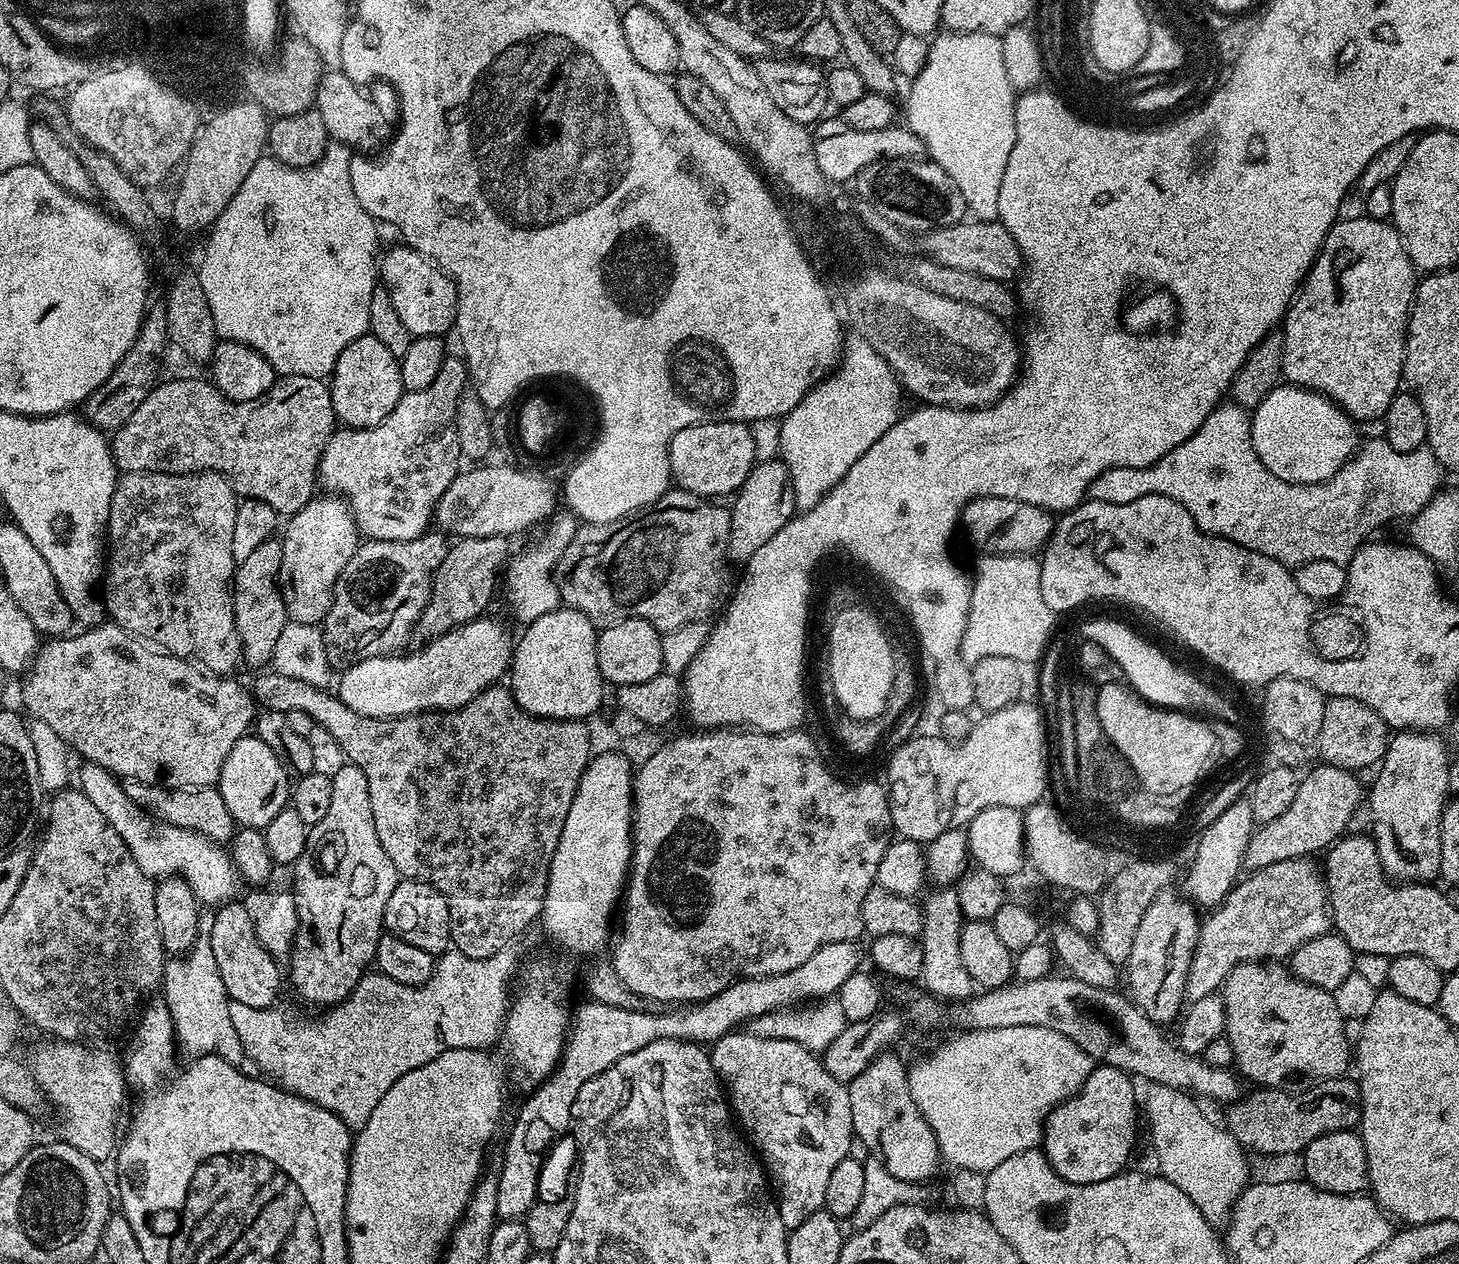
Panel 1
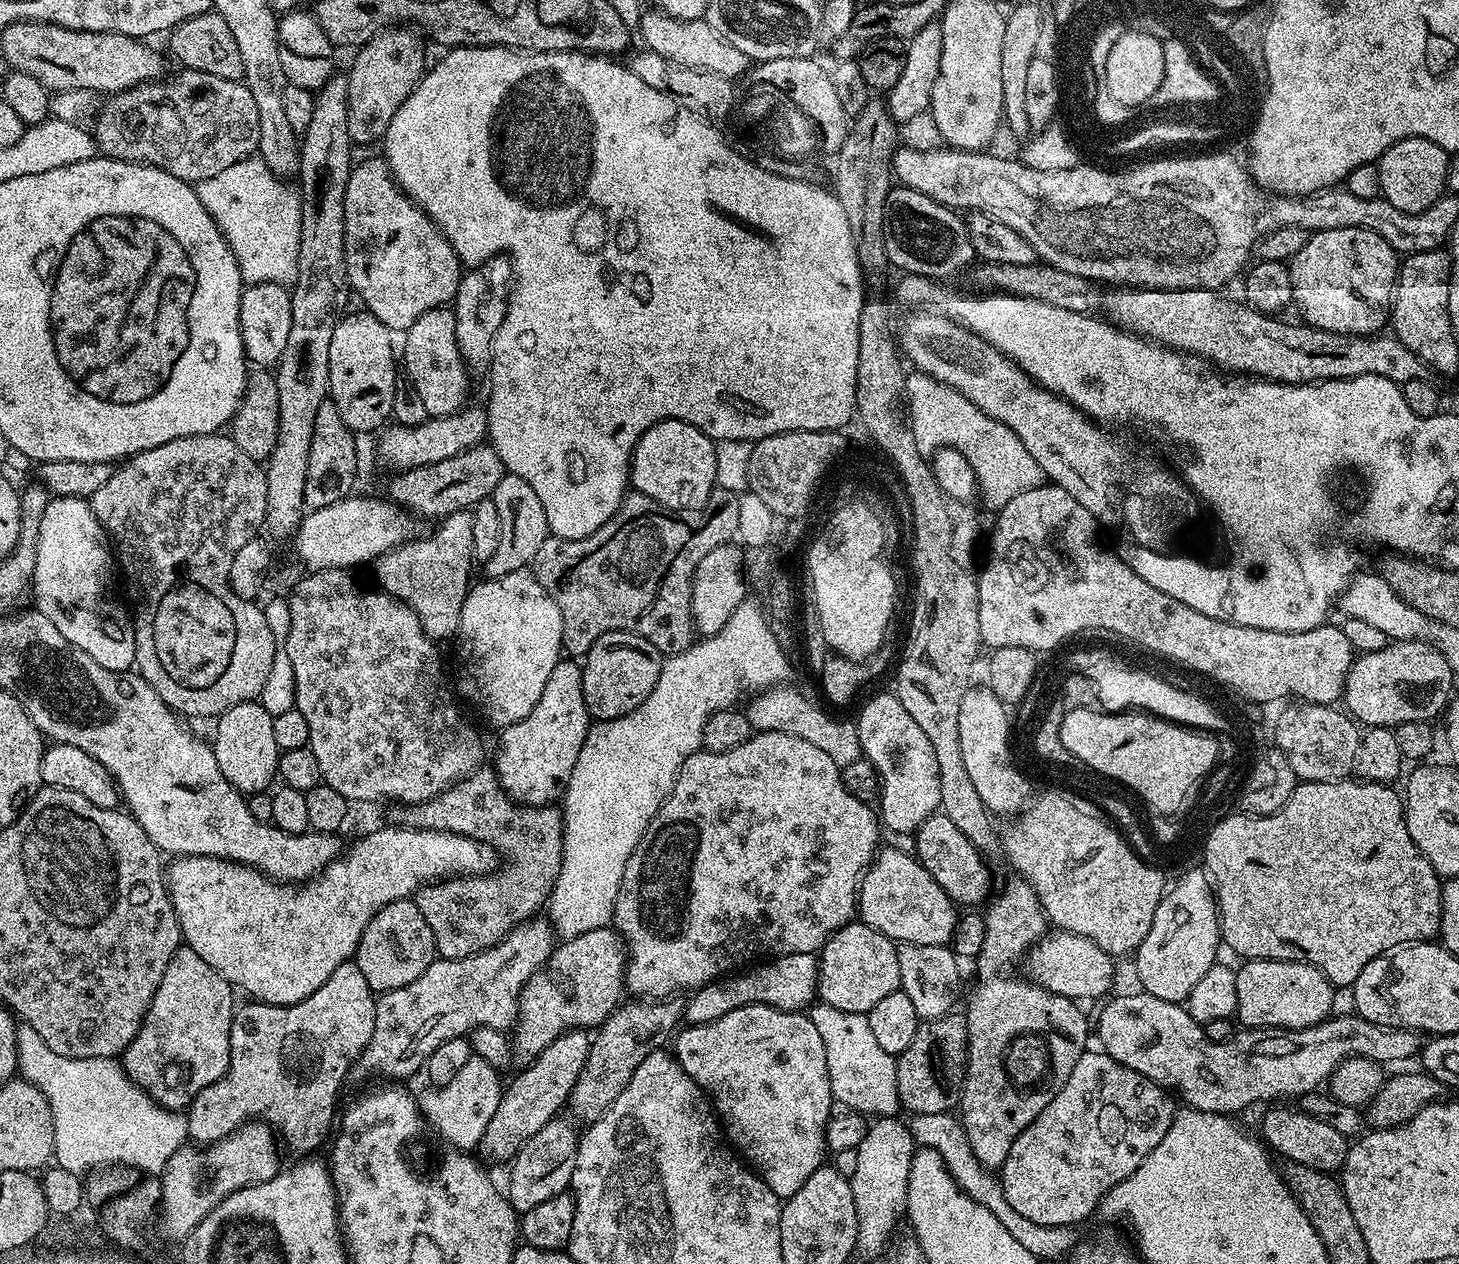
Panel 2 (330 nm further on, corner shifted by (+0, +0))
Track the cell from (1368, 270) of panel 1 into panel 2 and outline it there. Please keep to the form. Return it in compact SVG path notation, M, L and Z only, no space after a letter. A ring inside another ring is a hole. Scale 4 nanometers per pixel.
M1339 228L1313 232L1306 246L1290 260L1292 298L1300 307L1299 319L1310 328L1321 328L1334 334L1347 336L1375 336L1389 323L1392 297L1398 275L1398 253L1374 230L1365 228Z

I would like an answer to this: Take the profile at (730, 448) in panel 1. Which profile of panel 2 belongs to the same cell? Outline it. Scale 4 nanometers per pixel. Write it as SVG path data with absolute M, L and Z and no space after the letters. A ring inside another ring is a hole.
M663 420L658 422L636 443L630 461L630 484L637 492L654 498L662 506L678 510L698 510L706 506L716 482L716 444L702 430L690 426L681 420Z

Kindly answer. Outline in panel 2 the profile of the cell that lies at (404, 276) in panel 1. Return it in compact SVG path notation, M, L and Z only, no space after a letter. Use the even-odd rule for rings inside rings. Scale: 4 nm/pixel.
M383 158L377 160L364 160L353 167L350 174L350 182L346 186L346 214L344 215L344 261L346 262L346 270L348 271L348 282L353 293L360 295L363 307L373 316L378 318L378 322L382 322L393 333L400 334L409 328L414 322L418 322L418 318L422 318L422 314L426 314L426 310L434 310L451 305L456 298L458 290L458 282L462 275L462 265L458 254L454 254L454 246L450 246L450 242L442 233L440 228L415 204L415 202L407 196L396 179L392 176L392 171L388 169L388 161Z

